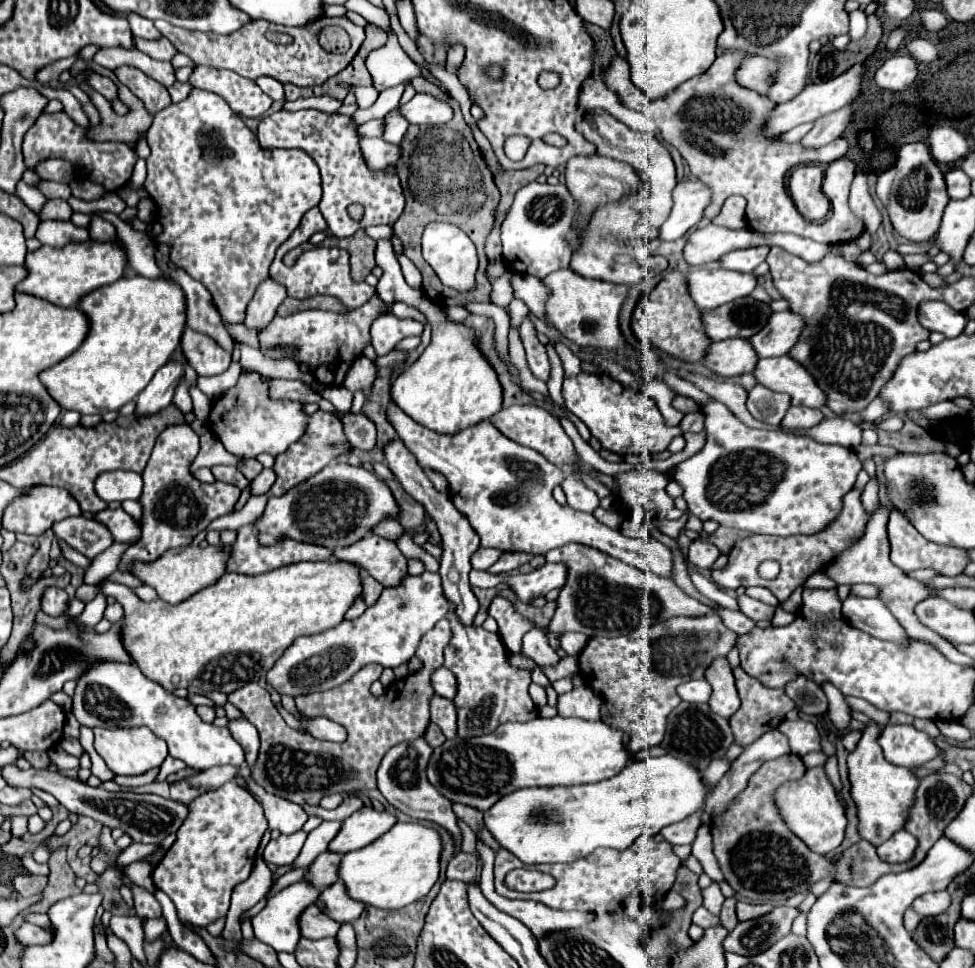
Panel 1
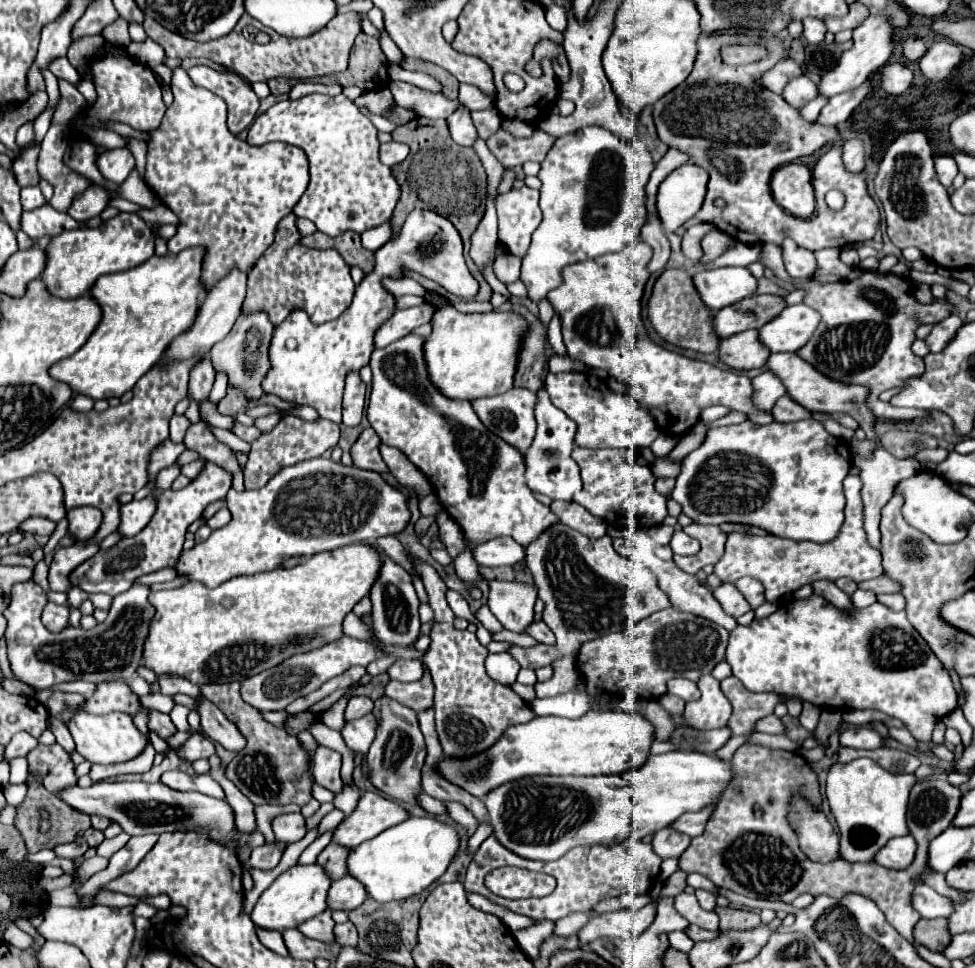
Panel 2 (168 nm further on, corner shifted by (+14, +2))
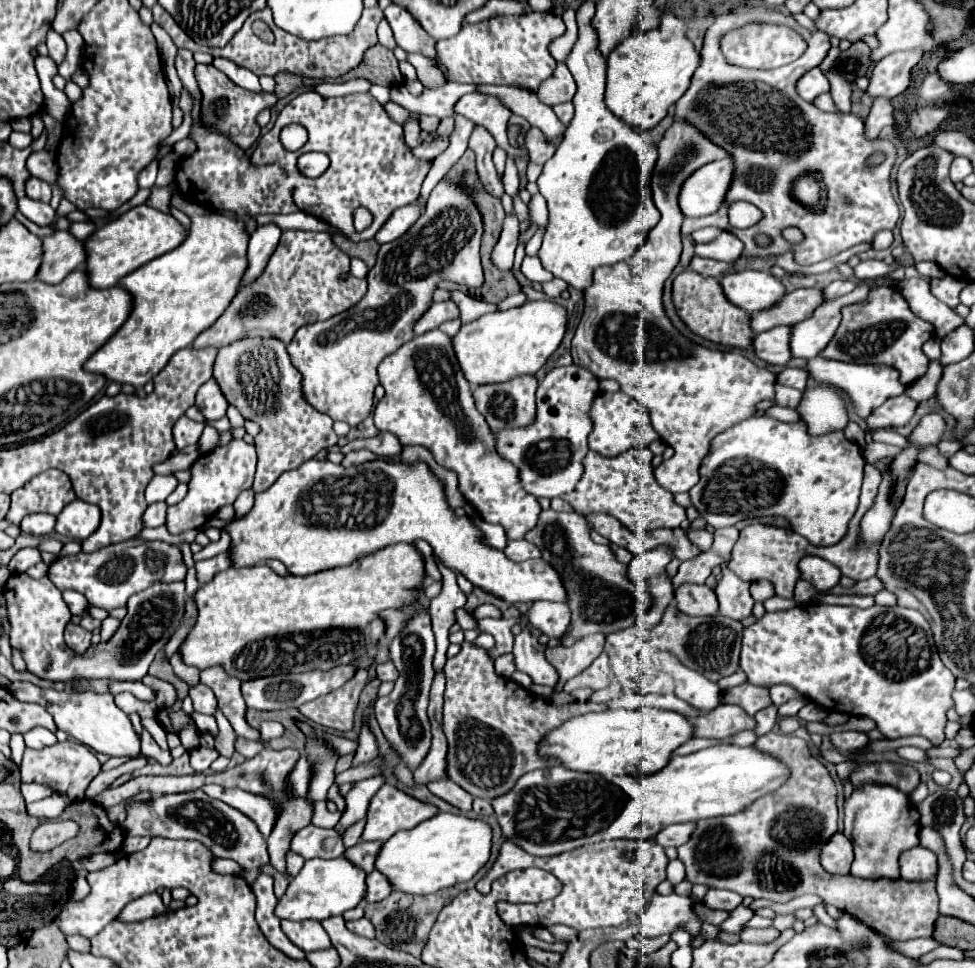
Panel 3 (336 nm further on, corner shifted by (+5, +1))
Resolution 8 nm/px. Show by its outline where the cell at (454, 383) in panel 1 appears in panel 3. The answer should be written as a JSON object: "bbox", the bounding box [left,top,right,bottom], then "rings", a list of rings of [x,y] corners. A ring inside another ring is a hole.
{"bbox":[452,302,566,386],"rings":[[[526,302],[506,312],[490,312],[468,324],[452,338],[460,370],[472,386],[500,384],[518,376],[536,374],[560,346],[566,332],[566,310],[554,302]]]}

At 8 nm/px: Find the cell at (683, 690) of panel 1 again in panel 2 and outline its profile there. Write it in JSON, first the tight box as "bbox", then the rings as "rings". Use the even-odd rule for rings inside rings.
{"bbox":[667,679,701,701],"rings":[[[669,679],[667,681],[667,691],[681,697],[683,701],[695,701],[701,695],[697,683],[693,683],[689,679]]]}

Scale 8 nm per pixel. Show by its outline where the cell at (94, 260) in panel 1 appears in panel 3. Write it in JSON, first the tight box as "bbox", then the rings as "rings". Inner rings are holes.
{"bbox":[84,204,186,288],"rings":[[[148,204],[130,208],[128,212],[120,214],[116,220],[110,220],[104,226],[96,228],[92,236],[86,240],[84,272],[88,276],[88,284],[92,288],[112,288],[126,274],[138,270],[146,262],[180,246],[184,238],[186,238],[186,230],[172,216]]]}

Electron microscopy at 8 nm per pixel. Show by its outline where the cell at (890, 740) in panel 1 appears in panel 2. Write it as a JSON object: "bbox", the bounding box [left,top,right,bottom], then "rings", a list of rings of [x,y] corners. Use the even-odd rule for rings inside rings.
{"bbox":[839,727,883,749],"rings":[[[845,727],[839,743],[841,747],[853,749],[877,749],[883,745],[883,737],[871,727]]]}

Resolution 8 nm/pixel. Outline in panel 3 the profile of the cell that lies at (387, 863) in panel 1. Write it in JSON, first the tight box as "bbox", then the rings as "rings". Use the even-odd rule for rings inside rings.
{"bbox":[374,812,492,896],"rings":[[[438,812],[422,824],[396,832],[392,838],[388,838],[382,844],[374,866],[388,878],[394,890],[424,896],[454,886],[456,882],[470,880],[490,858],[490,846],[492,830],[484,820]]]}

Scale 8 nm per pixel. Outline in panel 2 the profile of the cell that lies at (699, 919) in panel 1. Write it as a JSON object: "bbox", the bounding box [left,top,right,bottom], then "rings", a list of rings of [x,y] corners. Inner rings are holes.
{"bbox":[649,897,689,933],"rings":[[[665,897],[659,901],[659,907],[657,907],[657,917],[653,921],[653,925],[649,927],[653,933],[671,933],[675,929],[685,929],[689,923],[675,911],[673,907],[673,899],[671,897]]]}

